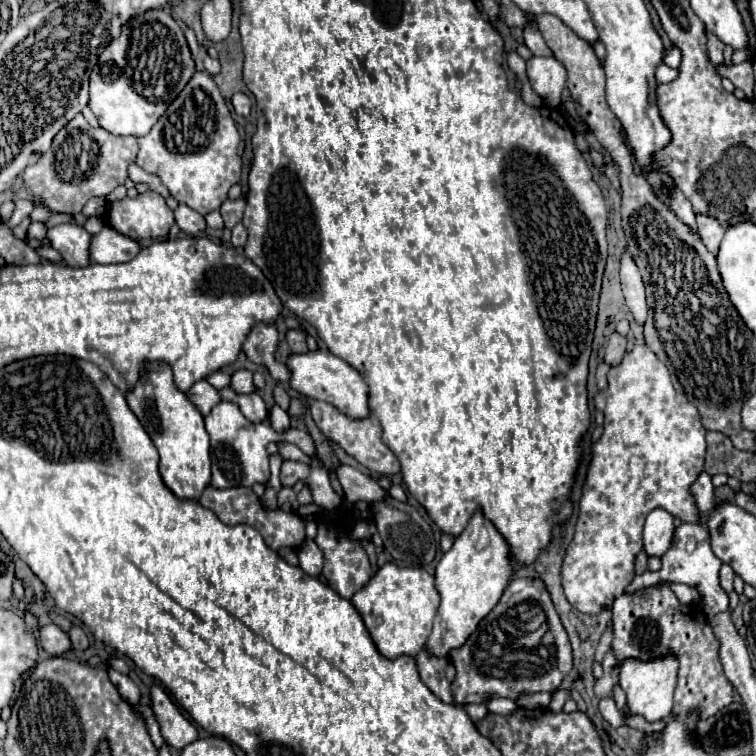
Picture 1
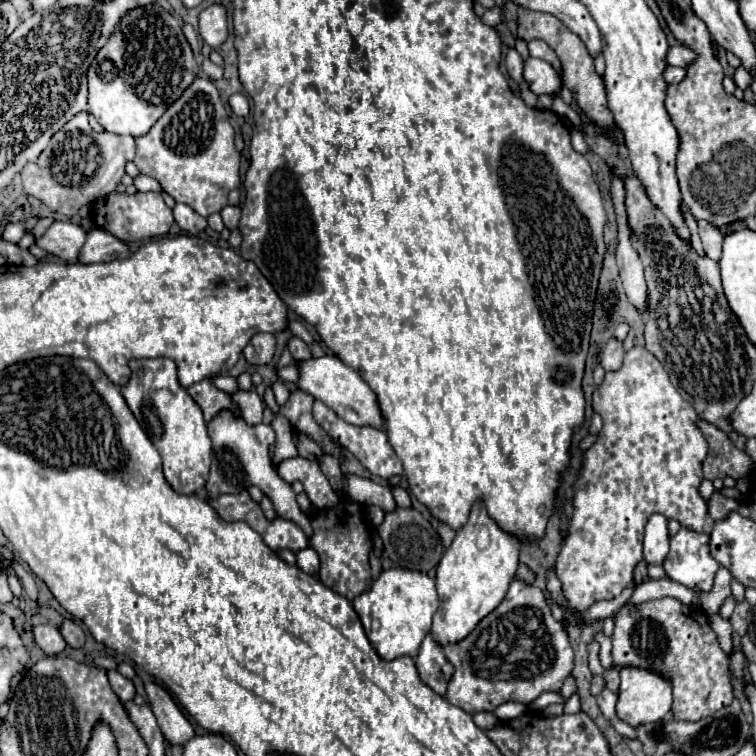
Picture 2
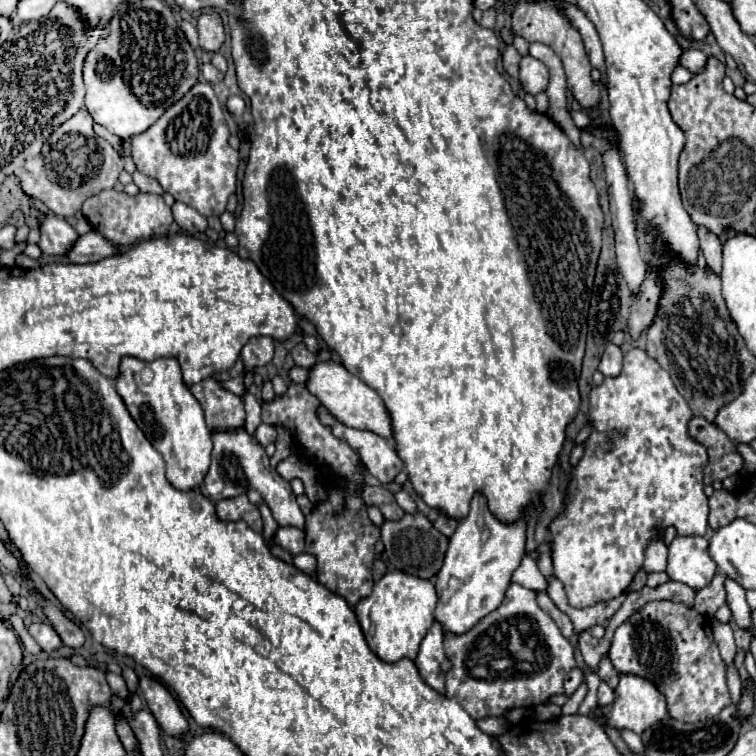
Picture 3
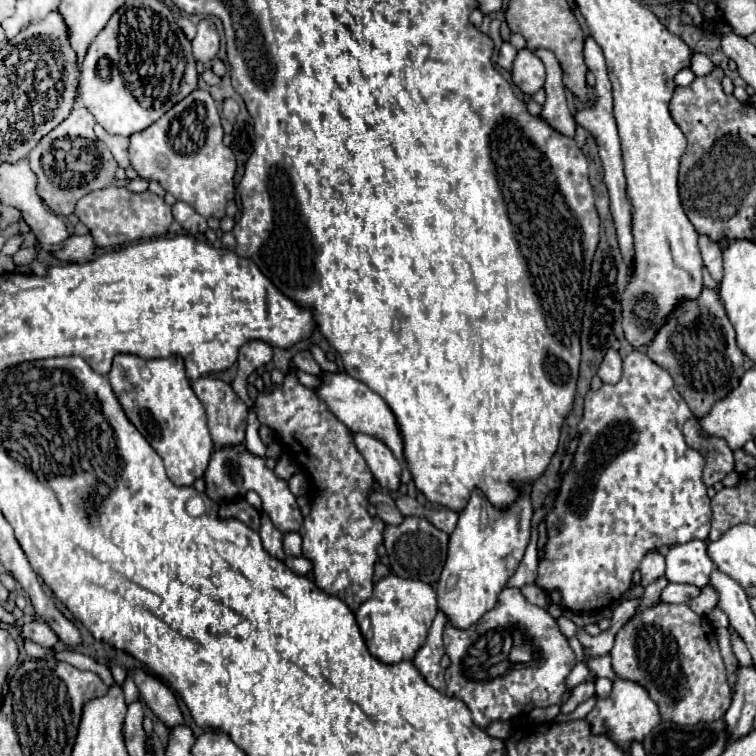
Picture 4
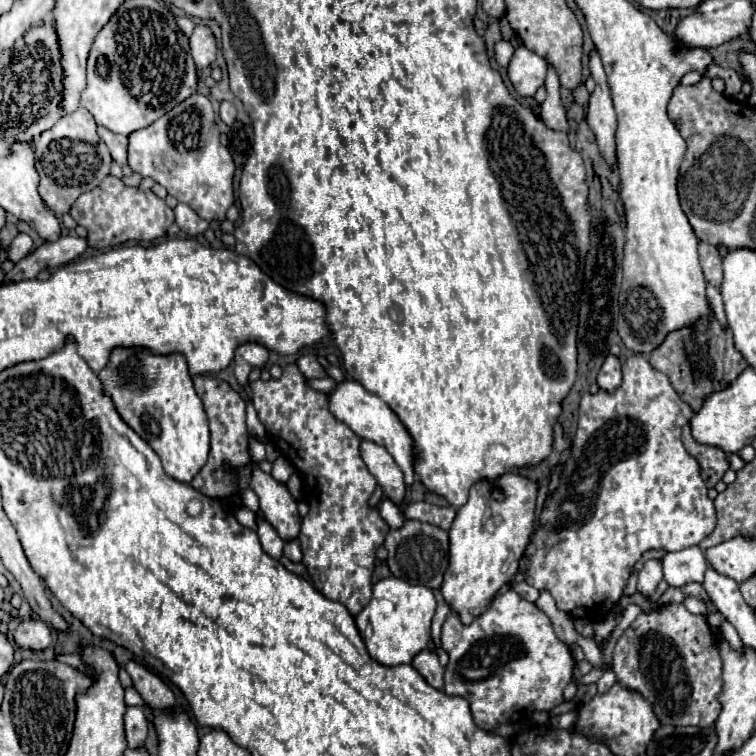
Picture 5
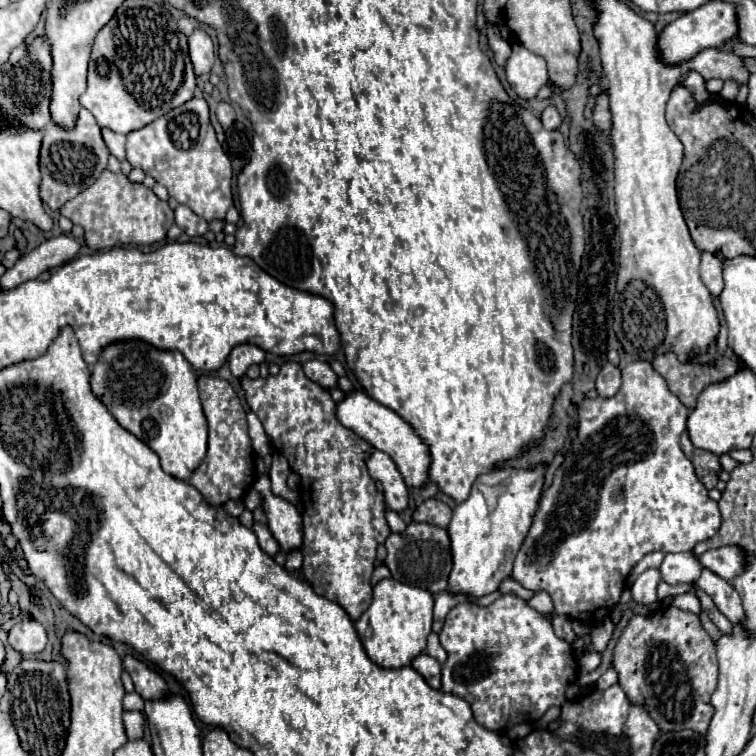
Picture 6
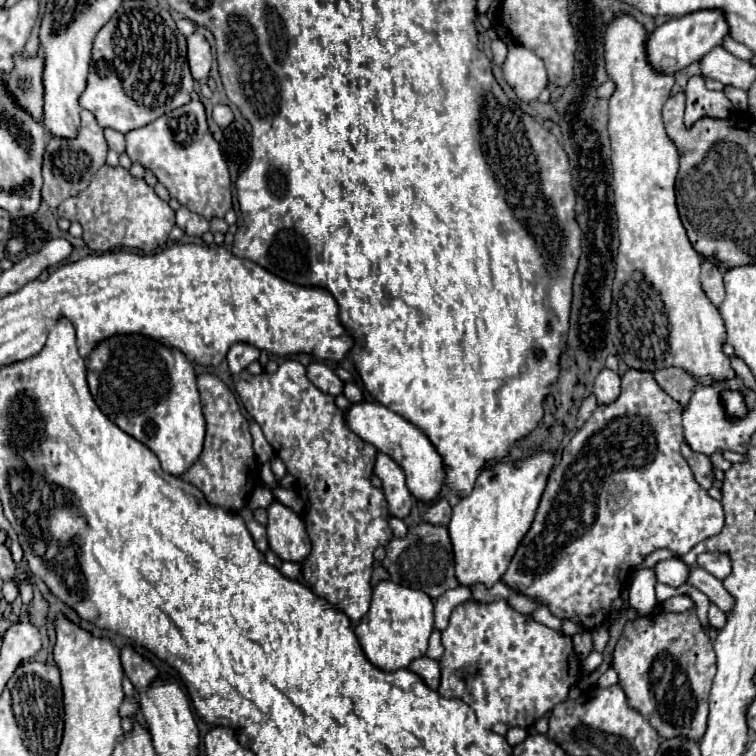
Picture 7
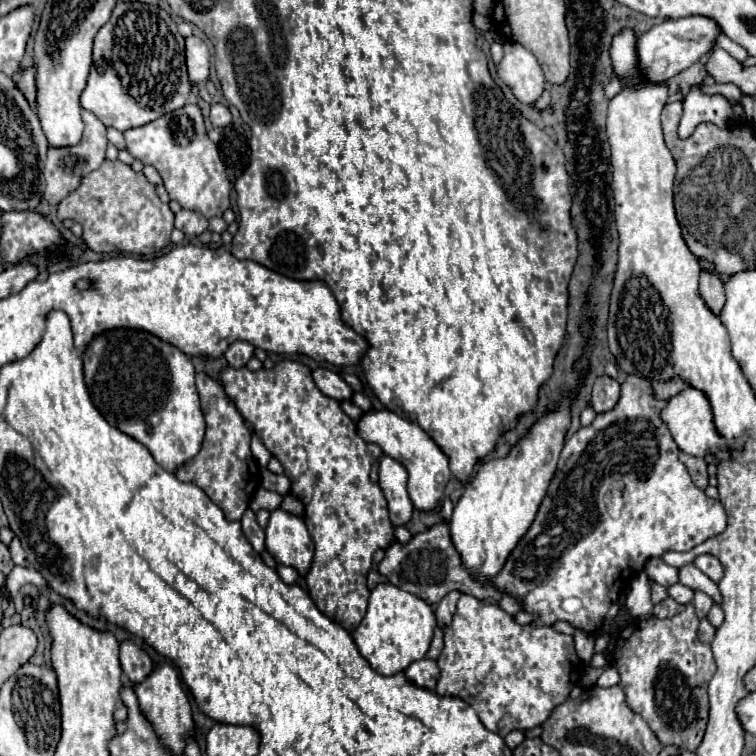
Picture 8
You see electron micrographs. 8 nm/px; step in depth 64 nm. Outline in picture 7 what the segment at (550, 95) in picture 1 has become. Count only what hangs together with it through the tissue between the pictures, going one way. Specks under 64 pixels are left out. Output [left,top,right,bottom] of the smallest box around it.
[502,42,548,102]

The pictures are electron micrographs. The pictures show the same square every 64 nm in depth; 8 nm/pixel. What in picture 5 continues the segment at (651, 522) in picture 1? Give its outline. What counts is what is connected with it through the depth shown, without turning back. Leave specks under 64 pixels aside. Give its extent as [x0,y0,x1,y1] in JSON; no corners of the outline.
[636,560,662,598]

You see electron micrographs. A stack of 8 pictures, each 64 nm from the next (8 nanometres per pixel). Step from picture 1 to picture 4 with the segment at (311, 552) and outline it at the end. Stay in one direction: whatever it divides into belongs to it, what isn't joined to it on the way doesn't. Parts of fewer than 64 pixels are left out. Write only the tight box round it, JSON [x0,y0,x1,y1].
[284,556,312,576]

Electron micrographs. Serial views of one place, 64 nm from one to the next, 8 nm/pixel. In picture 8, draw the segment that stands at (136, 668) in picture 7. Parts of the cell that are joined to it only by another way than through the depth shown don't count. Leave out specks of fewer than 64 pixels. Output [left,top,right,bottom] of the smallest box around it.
[120,640,152,682]

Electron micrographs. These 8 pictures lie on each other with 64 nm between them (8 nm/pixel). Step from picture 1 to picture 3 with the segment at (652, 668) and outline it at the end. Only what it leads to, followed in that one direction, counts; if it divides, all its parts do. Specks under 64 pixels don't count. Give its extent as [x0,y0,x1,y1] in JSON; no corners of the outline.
[606,674,666,734]

